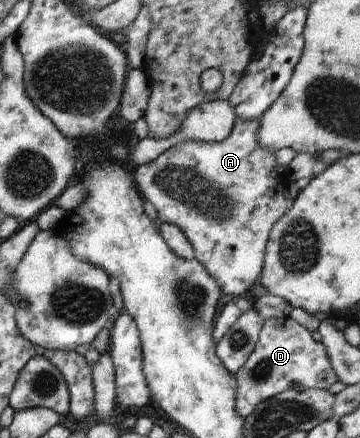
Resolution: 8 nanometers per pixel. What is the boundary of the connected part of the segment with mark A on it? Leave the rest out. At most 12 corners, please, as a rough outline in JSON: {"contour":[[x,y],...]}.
{"contour":[[258,119],[132,168],[230,296],[258,284],[288,166]]}

